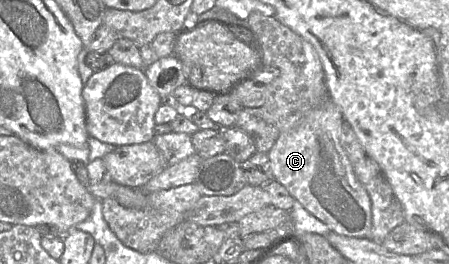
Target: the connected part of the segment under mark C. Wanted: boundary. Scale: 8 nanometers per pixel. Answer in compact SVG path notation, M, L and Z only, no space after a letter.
M329 99L315 108L295 128L279 134L269 150L274 179L280 182L309 213L337 234L369 238L372 206L369 194L357 179L340 142L341 110Z

